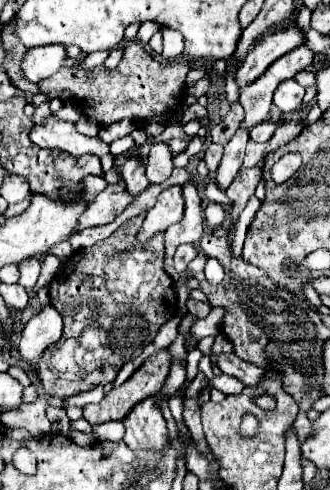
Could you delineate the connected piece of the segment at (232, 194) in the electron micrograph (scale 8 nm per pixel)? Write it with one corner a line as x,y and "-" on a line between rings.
264,160
256,166
256,168
242,168
238,172
238,176
234,178
234,182
230,184
230,188
226,190
226,196
232,200
230,204
230,214
232,214
232,220
230,220
230,228
228,228
228,244
232,244
232,238
234,238
234,232
236,232
236,222
238,222
238,216
240,212
246,208
246,202
250,200
250,196
254,194
256,186
258,186
258,180
260,180
260,170
262,170
262,164

